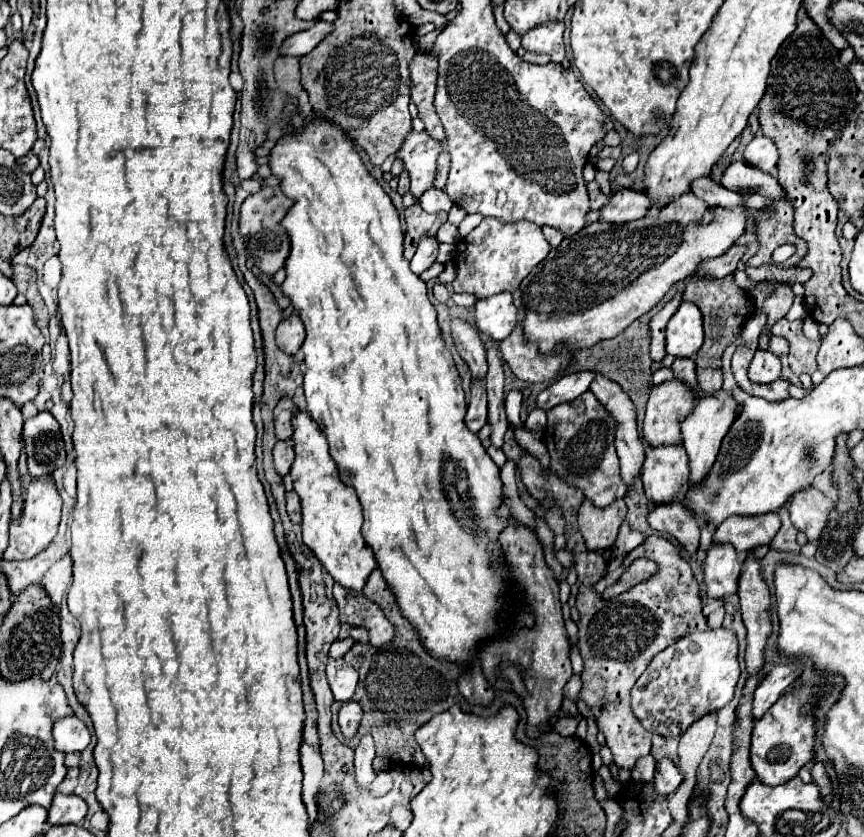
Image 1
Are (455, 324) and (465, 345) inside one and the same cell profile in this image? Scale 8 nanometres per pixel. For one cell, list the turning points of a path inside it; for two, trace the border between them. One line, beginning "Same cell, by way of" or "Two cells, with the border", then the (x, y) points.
Same cell, by way of (465, 335)

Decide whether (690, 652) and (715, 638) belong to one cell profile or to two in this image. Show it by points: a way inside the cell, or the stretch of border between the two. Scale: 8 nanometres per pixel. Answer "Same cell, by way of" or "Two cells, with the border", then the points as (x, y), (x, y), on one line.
Same cell, by way of (692, 659)

